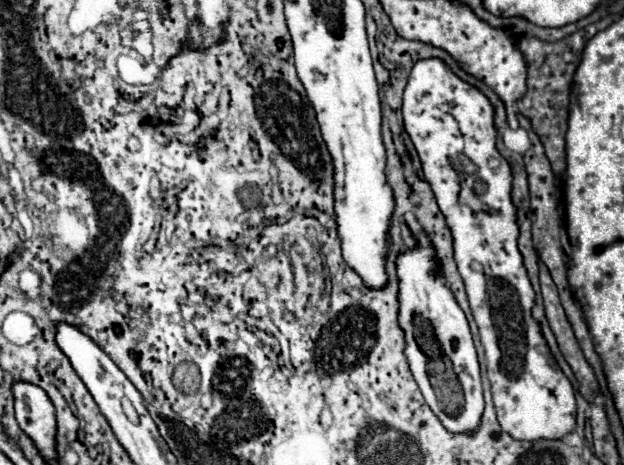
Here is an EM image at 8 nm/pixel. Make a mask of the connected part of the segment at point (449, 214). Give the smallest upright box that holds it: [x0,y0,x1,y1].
[404,58,576,440]

